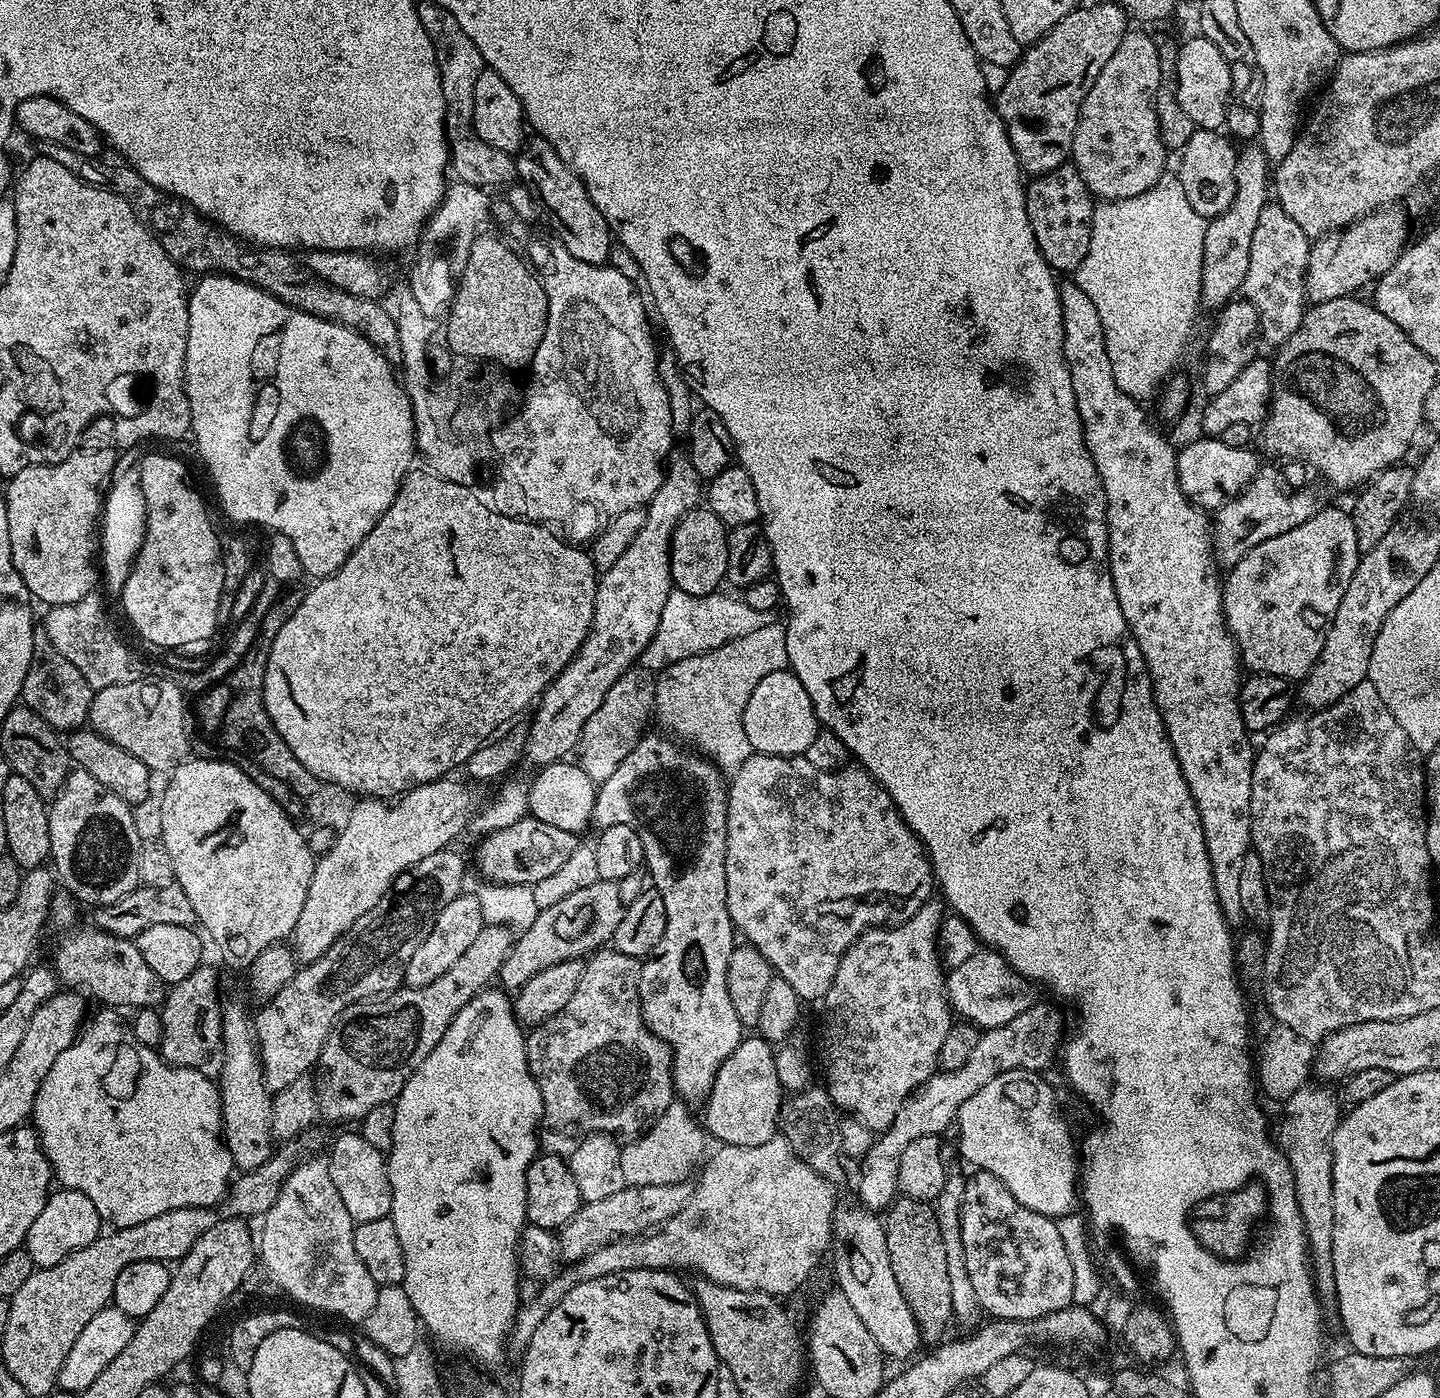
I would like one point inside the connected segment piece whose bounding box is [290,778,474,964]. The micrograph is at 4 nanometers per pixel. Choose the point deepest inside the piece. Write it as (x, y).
(384, 839)

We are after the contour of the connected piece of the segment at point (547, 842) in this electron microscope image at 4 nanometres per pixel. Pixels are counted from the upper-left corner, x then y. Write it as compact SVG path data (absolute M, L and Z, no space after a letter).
M527 814L512 826L487 833L482 840L484 841L476 852L476 864L485 881L494 884L533 885L554 874L554 870L558 870L558 866L562 866L562 862L574 854L578 836L574 832L558 830L558 826L550 826Z

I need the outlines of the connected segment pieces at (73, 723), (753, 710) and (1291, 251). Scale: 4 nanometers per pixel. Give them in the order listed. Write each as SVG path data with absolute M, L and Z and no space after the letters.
M43 630L33 631L32 665L26 674L26 682L24 683L24 691L22 693L23 707L34 710L34 714L38 714L57 732L68 734L73 730L80 730L85 727L93 695L94 689L86 682L86 678L82 678L82 673L71 662L66 662L66 658L62 658L62 654L58 654L58 650L54 650L54 646L46 633Z
M791 670L766 674L766 678L762 678L758 686L754 686L750 702L746 702L744 725L753 753L761 752L771 756L803 756L822 728L820 721L816 719L810 694L806 694L806 686L798 682Z
M1269 202L1264 205L1262 214L1258 217L1258 227L1254 229L1254 242L1250 242L1250 267L1246 269L1246 278L1242 289L1243 299L1254 306L1260 323L1259 335L1271 346L1286 343L1290 334L1300 329L1300 323L1306 311L1305 276L1308 273L1308 252L1310 237L1304 233L1302 226L1286 214L1280 204Z

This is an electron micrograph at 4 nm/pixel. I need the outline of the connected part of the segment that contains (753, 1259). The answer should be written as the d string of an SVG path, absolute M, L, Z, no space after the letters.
M777 1134L762 1142L762 1146L734 1146L720 1144L712 1157L707 1157L700 1181L691 1189L689 1202L680 1212L674 1214L655 1230L647 1234L621 1236L600 1249L594 1250L583 1260L557 1271L551 1279L543 1281L540 1293L532 1301L521 1303L511 1333L506 1341L507 1347L522 1354L528 1348L534 1330L542 1326L542 1318L576 1284L593 1280L599 1276L614 1276L635 1268L693 1268L703 1279L712 1280L727 1288L737 1288L747 1292L765 1292L767 1296L785 1298L796 1292L812 1276L812 1271L820 1264L824 1251L829 1251L832 1239L832 1215L838 1207L833 1181L819 1176L814 1169L802 1162L798 1154L787 1144L783 1136Z

